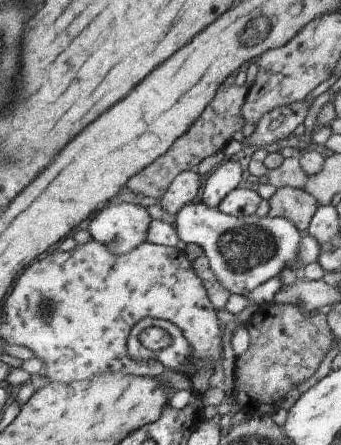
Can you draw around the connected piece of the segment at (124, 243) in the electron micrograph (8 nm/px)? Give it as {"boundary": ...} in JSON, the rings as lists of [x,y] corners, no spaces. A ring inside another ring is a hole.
{"boundary":[[[122,202],[99,209],[89,223],[89,232],[113,255],[132,252],[147,239],[153,219],[147,208],[133,203]]]}

